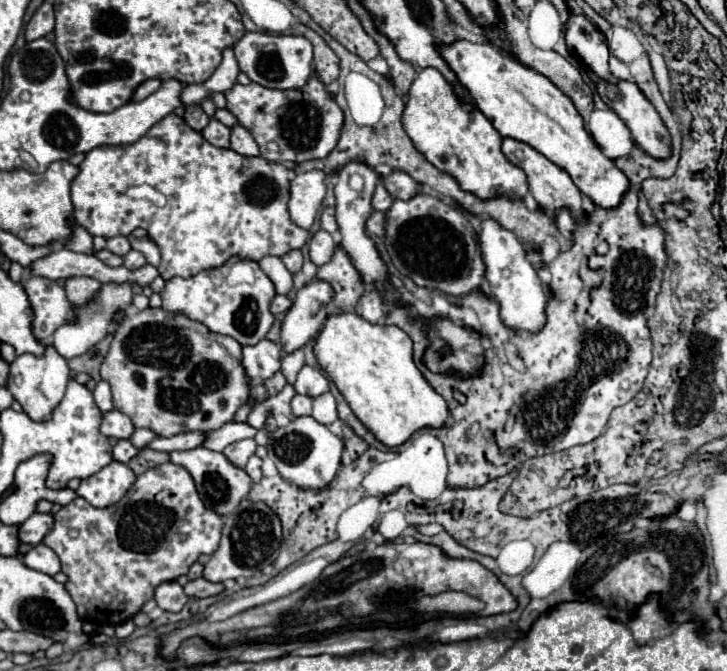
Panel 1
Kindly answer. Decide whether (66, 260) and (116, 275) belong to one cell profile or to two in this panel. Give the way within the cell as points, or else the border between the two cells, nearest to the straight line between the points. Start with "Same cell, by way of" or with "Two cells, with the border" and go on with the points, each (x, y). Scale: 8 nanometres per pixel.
Same cell, by way of (100, 268)

